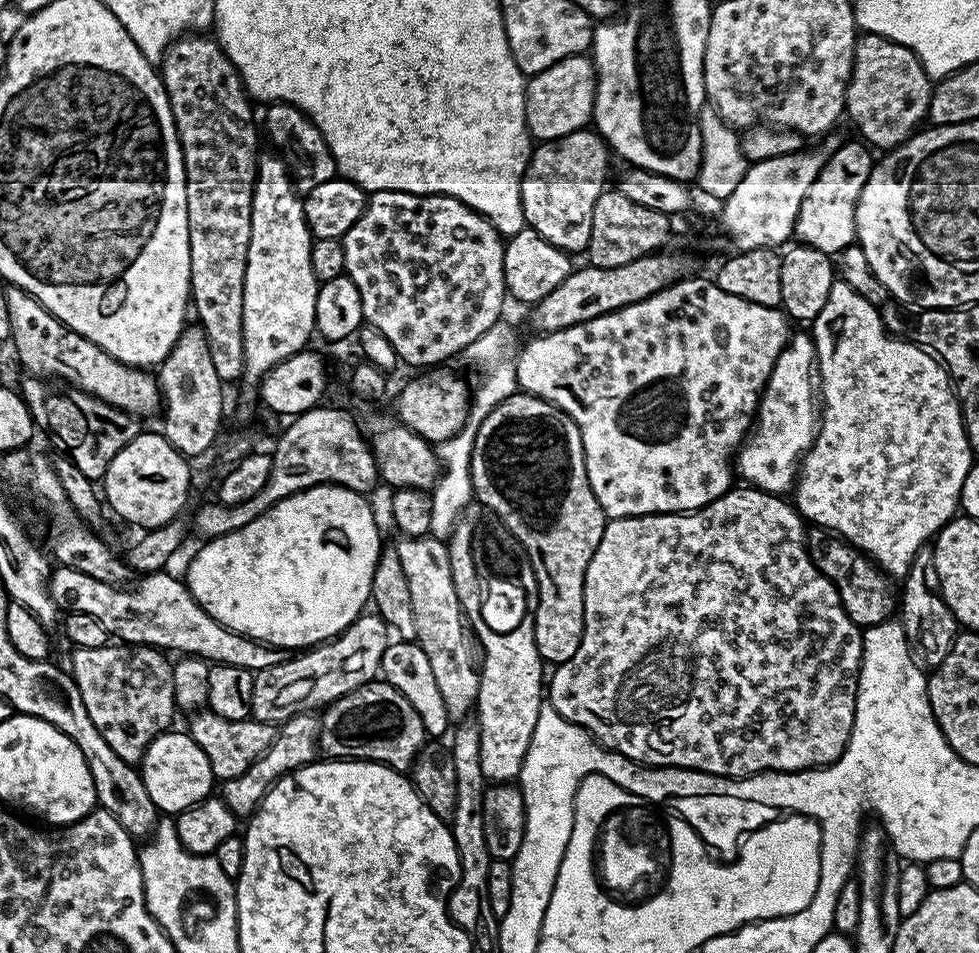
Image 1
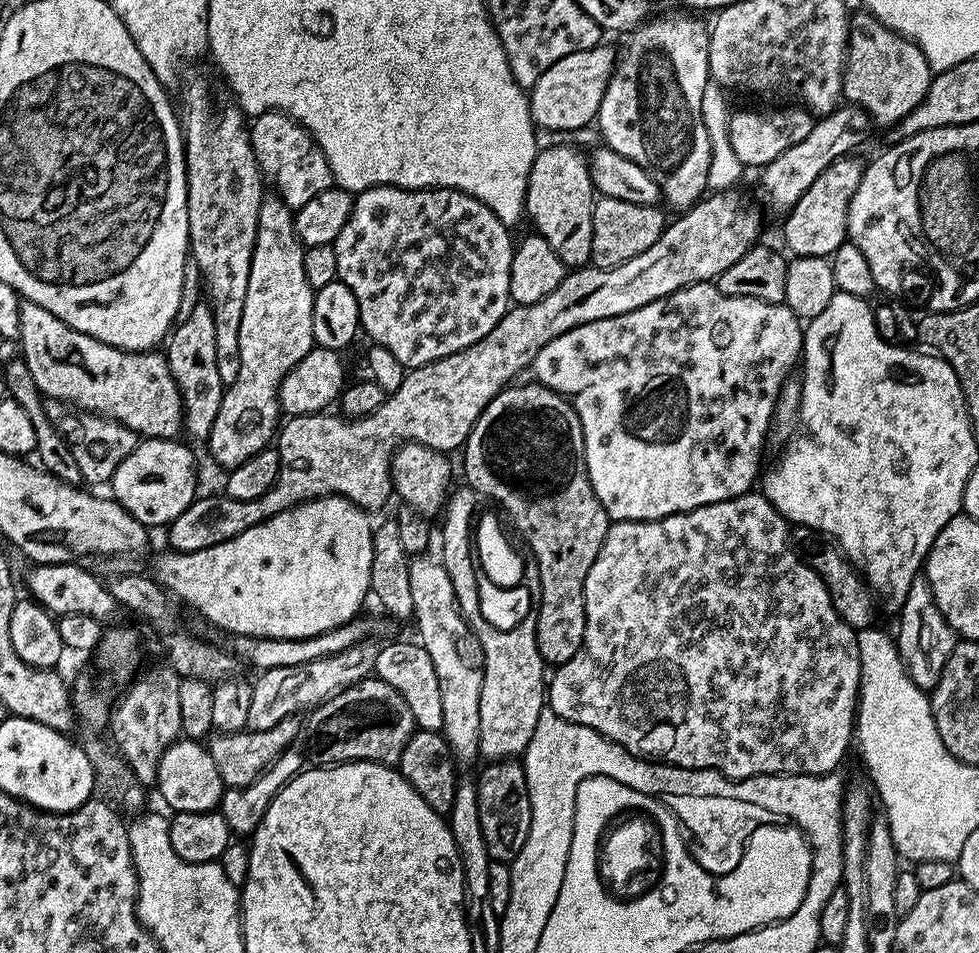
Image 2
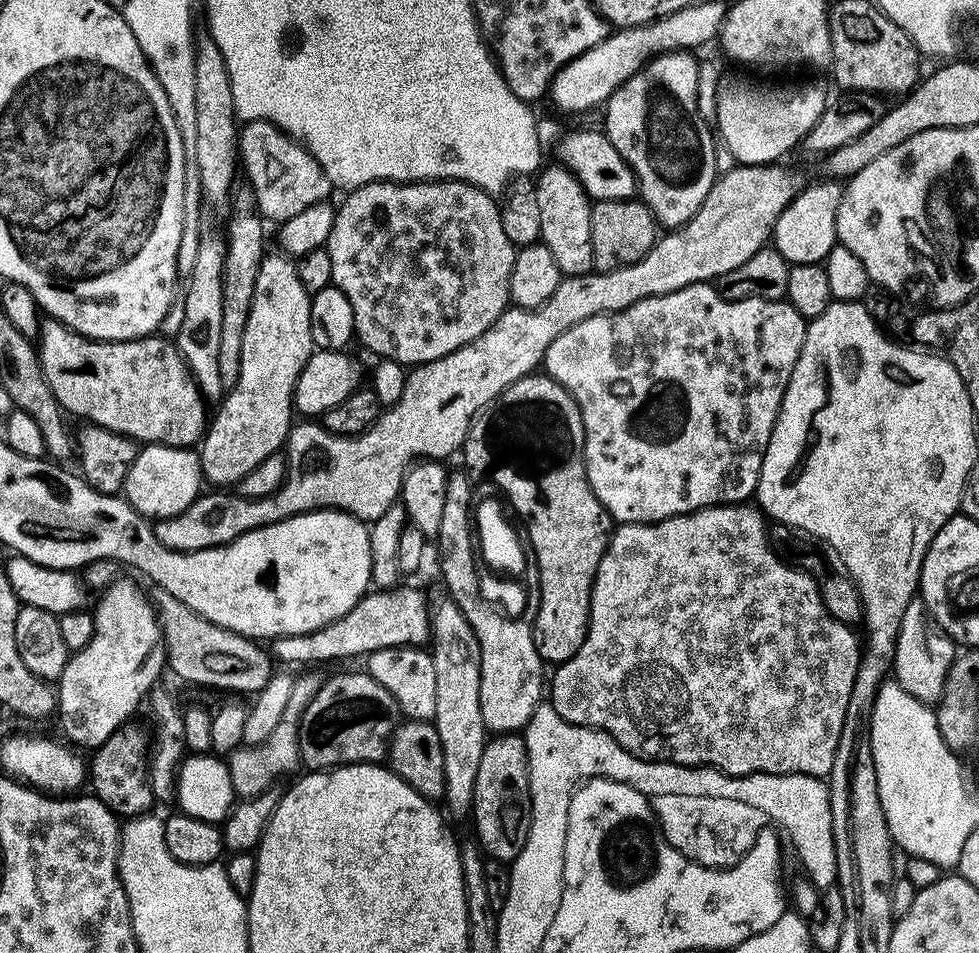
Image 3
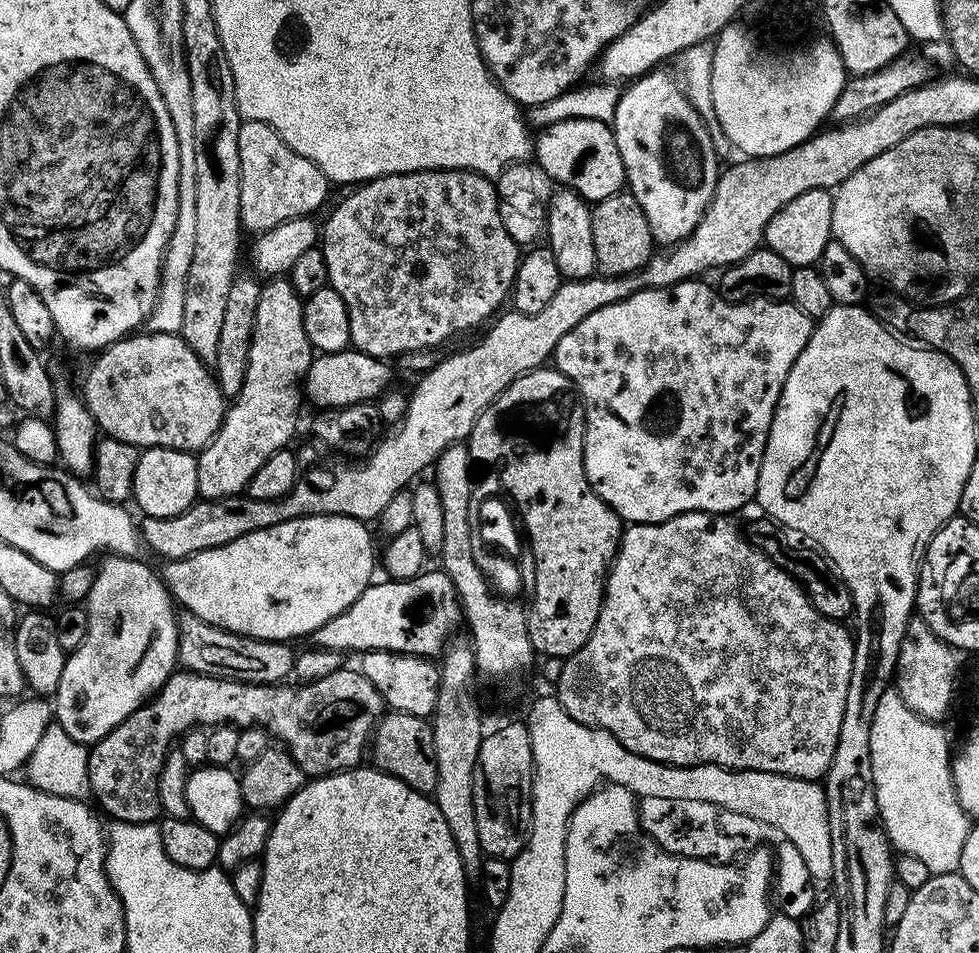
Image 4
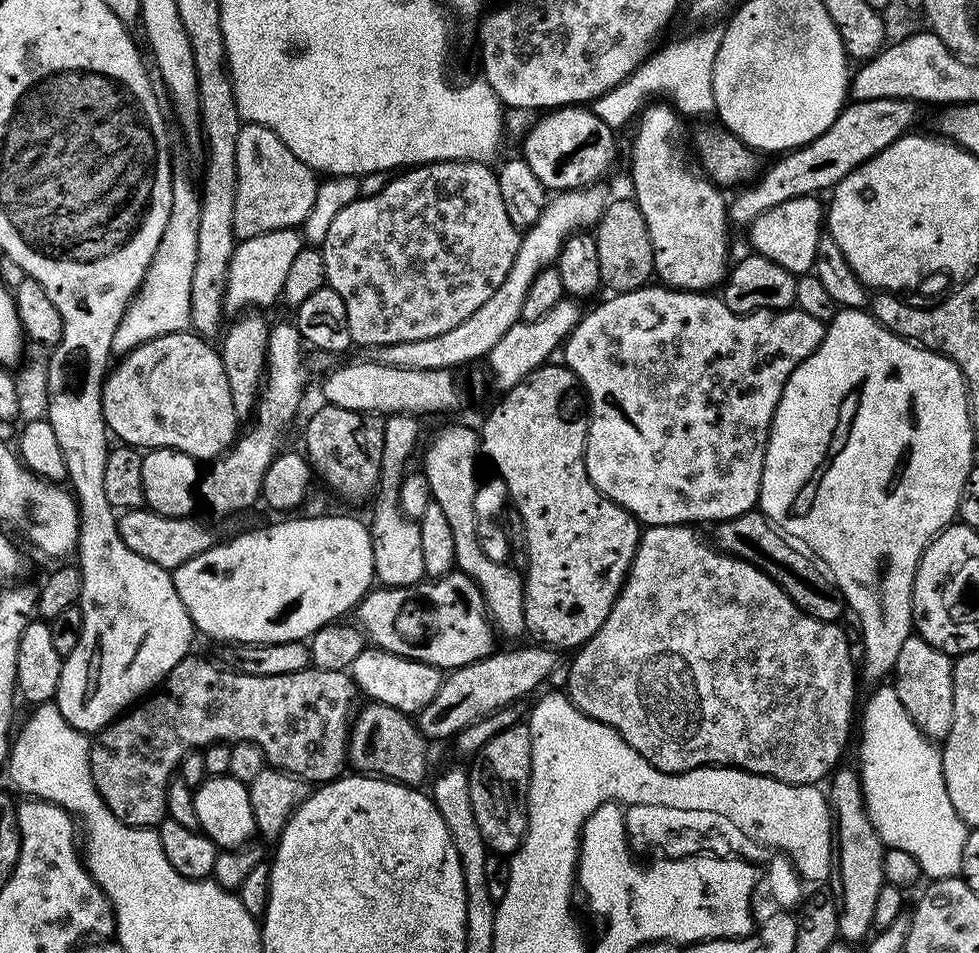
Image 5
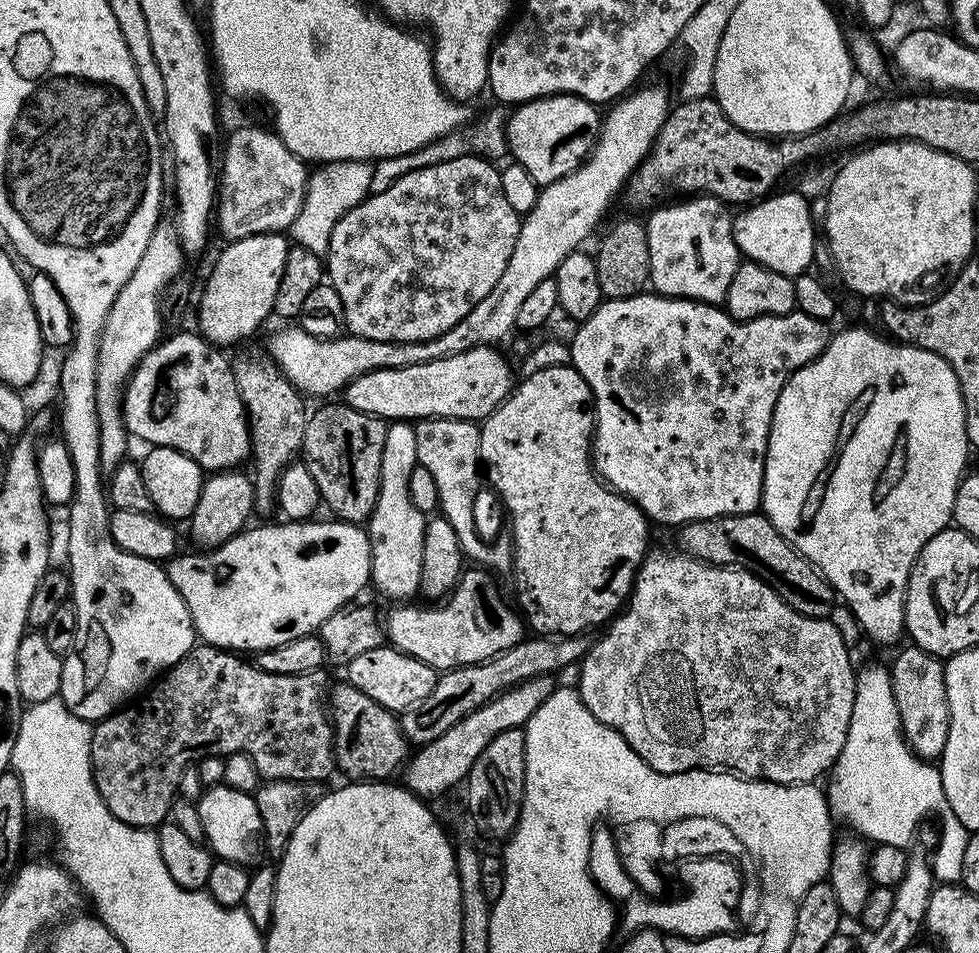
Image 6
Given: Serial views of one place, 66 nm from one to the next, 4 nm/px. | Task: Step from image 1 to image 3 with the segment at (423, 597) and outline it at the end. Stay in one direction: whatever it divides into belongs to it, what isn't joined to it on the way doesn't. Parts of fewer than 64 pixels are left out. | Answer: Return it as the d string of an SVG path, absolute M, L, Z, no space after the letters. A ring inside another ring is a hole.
M443 598L431 605L430 615L432 618L432 634L430 637L430 651L432 653L432 661L434 662L434 678L436 680L436 704L434 710L436 711L435 726L438 730L438 738L442 738L442 758L446 765L446 790L444 791L443 803L448 804L447 811L453 812L456 816L467 817L469 815L472 799L474 798L474 778L478 778L478 766L482 763L482 750L486 743L486 729L484 727L484 719L482 718L482 702L480 701L480 687L482 686L482 654L480 653L480 643L474 634L474 630L470 626L470 622L466 622L464 615L460 613L460 607L453 602L451 598Z

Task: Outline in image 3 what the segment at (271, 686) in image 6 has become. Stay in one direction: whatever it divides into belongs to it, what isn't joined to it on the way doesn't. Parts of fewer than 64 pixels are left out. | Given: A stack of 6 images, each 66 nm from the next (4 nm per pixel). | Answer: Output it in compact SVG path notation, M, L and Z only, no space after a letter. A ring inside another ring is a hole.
M367 671L328 676L301 716L300 754L316 770L346 764L380 764L387 757L388 745L401 722L402 713L394 694ZM129 722L120 728L106 742L102 742L90 756L91 795L98 797L110 811L120 818L135 818L153 811L154 797L148 781L148 757L150 736Z

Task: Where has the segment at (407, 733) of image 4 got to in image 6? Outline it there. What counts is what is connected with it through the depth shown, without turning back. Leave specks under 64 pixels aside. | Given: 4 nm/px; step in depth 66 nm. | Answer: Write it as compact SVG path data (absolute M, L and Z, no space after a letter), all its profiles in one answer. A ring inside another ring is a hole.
M347 682L333 683L330 688L330 719L332 722L332 748L336 751L336 768L344 771L348 778L364 782L371 778L376 782L384 782L405 767L410 755L410 745L400 728L397 713L384 708L374 698L366 698L362 690Z

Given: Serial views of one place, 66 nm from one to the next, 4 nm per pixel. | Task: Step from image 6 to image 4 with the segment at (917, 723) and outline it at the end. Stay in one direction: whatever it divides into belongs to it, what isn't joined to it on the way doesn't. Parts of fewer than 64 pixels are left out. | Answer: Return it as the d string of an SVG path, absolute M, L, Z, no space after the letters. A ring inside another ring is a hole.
M914 618L906 626L906 634L902 638L902 650L898 650L894 690L900 695L902 702L906 702L906 706L910 706L910 710L914 710L914 714L918 714L923 720L943 721L943 716L952 708L952 691L956 688L956 675L960 672L960 659L962 656L957 649L942 642L942 638L938 638L938 634L934 634L934 630L930 630L930 626L926 626L924 620Z

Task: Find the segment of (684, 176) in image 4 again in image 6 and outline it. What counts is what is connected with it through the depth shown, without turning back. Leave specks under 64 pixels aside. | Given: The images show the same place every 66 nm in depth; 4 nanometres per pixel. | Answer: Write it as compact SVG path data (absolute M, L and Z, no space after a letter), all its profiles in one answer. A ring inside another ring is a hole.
M703 194L680 198L677 204L657 207L649 220L651 287L661 296L695 300L697 304L723 305L730 281L742 263L740 247L734 242L729 205ZM660 208L660 209L659 209ZM657 211L657 212L656 212ZM656 212L656 213L655 213Z

